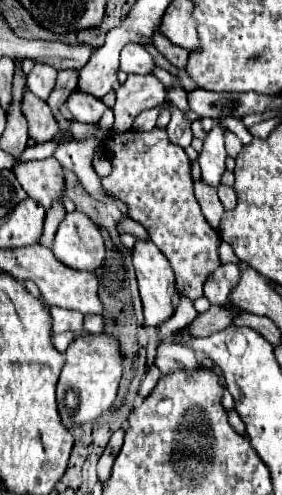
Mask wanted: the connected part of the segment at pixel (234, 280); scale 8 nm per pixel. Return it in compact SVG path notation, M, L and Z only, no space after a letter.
M222 264L204 286L204 296L210 300L210 304L226 304L230 298L230 292L236 288L240 280L240 264Z

